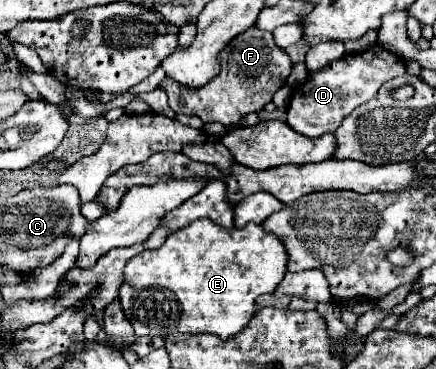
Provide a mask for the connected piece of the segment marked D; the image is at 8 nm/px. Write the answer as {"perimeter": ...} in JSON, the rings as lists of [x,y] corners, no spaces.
{"perimeter":[[[372,45],[362,53],[346,55],[342,57],[342,61],[334,61],[326,65],[322,71],[310,73],[308,81],[294,89],[286,123],[296,133],[310,139],[322,137],[326,133],[334,133],[334,129],[338,129],[338,125],[346,115],[350,115],[358,105],[376,97],[378,89],[386,81],[394,79],[404,71],[406,71],[404,61],[380,45]]]}

